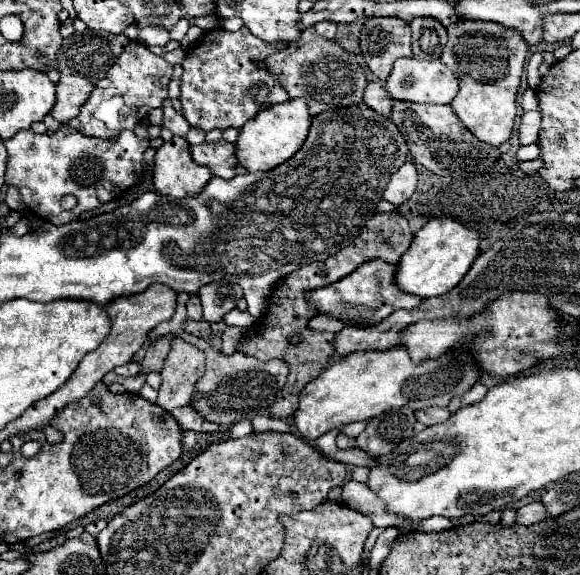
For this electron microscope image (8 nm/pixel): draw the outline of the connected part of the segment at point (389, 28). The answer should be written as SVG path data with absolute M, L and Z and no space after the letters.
M393 16L367 18L359 34L359 46L369 70L385 80L397 58L411 56L411 28L405 20Z

